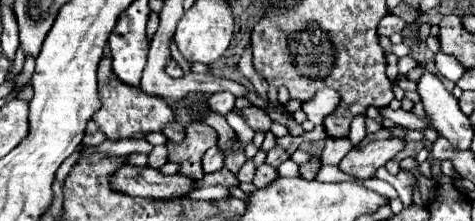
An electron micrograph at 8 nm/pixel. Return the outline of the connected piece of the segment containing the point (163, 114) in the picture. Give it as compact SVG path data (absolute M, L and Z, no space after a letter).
M101 58L97 74L99 74L99 98L101 98L103 106L95 112L93 120L107 134L107 138L117 140L117 138L133 138L133 136L139 136L139 134L143 136L147 132L159 132L165 124L175 120L169 104L163 98L151 96L151 94L147 94L139 88L123 84L113 74L109 58Z

